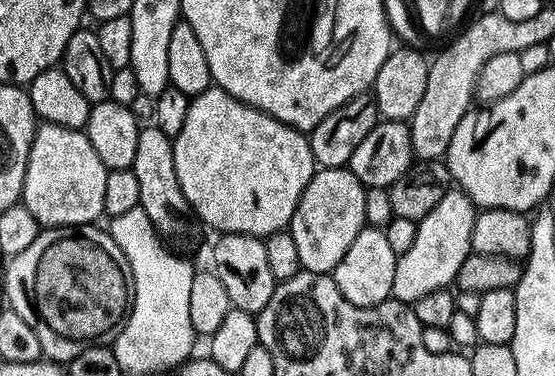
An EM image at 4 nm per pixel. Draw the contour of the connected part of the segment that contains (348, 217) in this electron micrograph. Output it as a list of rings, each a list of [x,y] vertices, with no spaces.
[[[325,166],[316,169],[315,175],[301,192],[301,200],[291,217],[289,227],[303,269],[314,274],[331,274],[341,264],[341,256],[349,252],[349,244],[367,226],[365,198],[368,187],[347,166]]]

